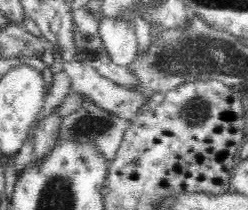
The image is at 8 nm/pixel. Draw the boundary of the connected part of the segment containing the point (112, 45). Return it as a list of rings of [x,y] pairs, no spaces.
[[[106,16],[99,29],[105,49],[110,53],[114,64],[117,67],[128,66],[133,61],[136,52],[137,39],[135,37],[135,29],[115,24],[115,20]]]

